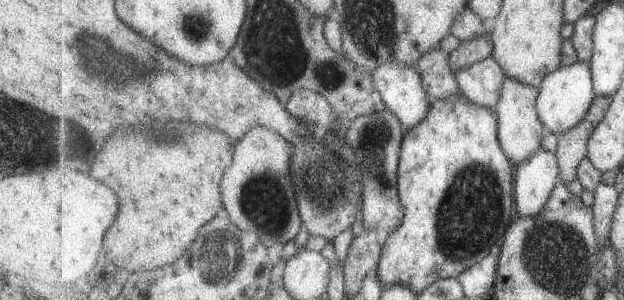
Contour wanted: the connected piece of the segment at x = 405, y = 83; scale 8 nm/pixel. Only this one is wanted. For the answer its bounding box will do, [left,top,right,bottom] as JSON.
[373,61,433,133]

